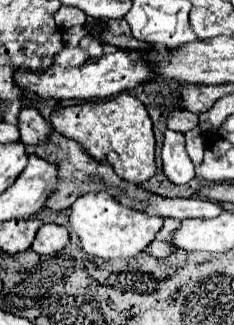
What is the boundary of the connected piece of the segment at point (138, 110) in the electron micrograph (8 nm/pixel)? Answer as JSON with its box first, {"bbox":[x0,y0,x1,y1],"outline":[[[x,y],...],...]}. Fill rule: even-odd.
{"bbox":[49,93,157,185],"outline":[[[119,93],[109,101],[63,107],[49,121],[57,133],[77,141],[97,163],[109,165],[127,183],[141,185],[157,171],[153,123],[145,105],[127,93]]]}

